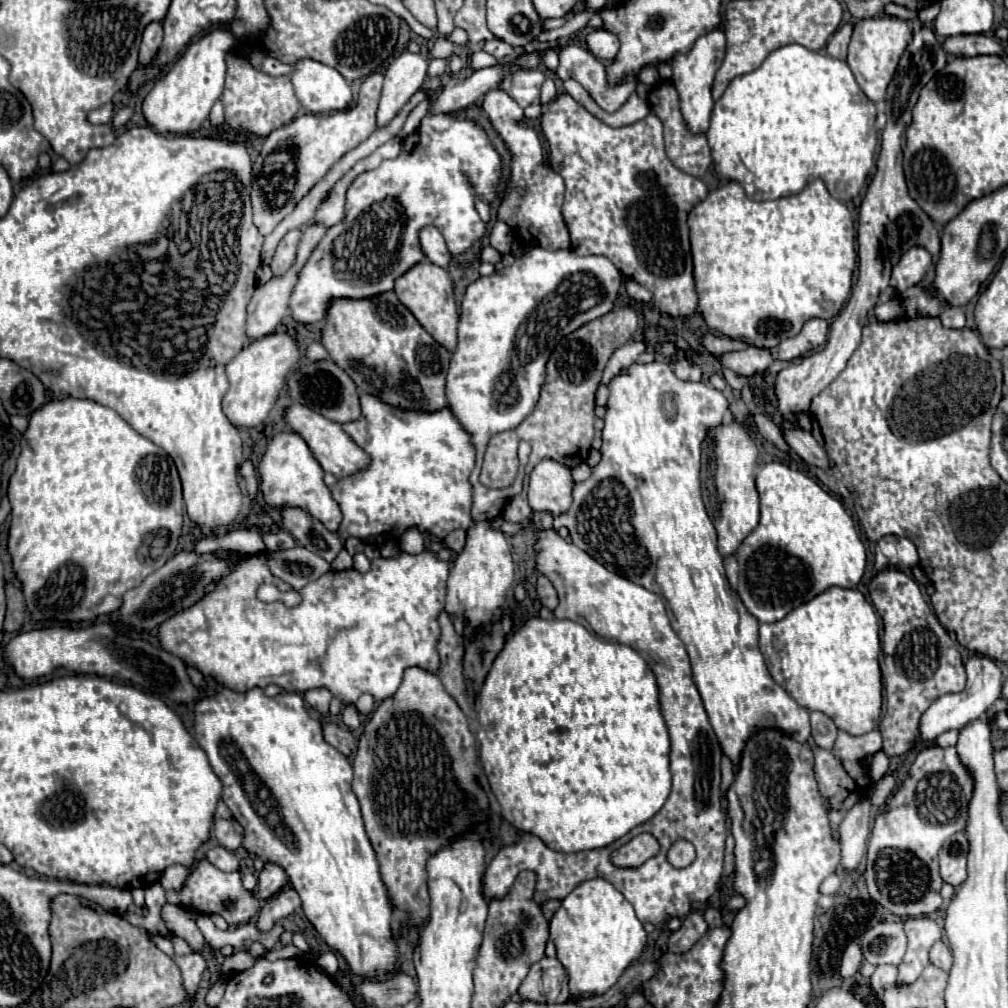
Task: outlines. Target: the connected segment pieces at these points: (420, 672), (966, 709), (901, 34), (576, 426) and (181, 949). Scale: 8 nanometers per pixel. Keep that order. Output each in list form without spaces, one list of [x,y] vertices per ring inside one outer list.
[[[406,667],[404,669],[404,677],[402,677],[402,683],[398,687],[398,691],[384,699],[380,703],[380,707],[374,711],[372,719],[368,721],[366,729],[364,729],[364,735],[358,743],[358,751],[354,755],[354,781],[352,781],[352,791],[356,793],[358,801],[360,801],[360,807],[362,807],[362,817],[364,817],[364,825],[366,825],[366,833],[376,849],[376,857],[378,857],[378,863],[380,863],[380,873],[384,877],[384,883],[388,885],[388,893],[392,897],[392,903],[394,903],[394,927],[400,925],[400,921],[418,921],[418,923],[424,923],[428,919],[428,889],[426,889],[426,861],[432,853],[436,853],[436,849],[440,849],[440,845],[444,845],[444,841],[448,841],[448,837],[452,837],[452,833],[462,833],[466,831],[468,827],[472,827],[476,821],[484,821],[488,815],[490,815],[490,803],[488,803],[488,795],[484,791],[484,787],[478,783],[478,775],[480,775],[480,767],[478,767],[478,761],[476,761],[476,741],[474,741],[474,735],[470,731],[470,725],[468,725],[468,719],[466,715],[462,713],[462,709],[458,707],[458,703],[454,701],[454,697],[450,697],[442,685],[442,681],[436,677],[436,673],[430,673],[422,667]]]
[[[970,655],[964,661],[966,667],[966,675],[968,675],[968,683],[966,689],[962,693],[956,695],[944,695],[940,699],[936,699],[920,717],[920,727],[918,727],[918,739],[914,741],[914,747],[918,747],[920,743],[928,743],[934,741],[938,735],[942,735],[944,731],[950,729],[962,729],[968,721],[980,717],[998,697],[1002,691],[1002,673],[996,667],[996,663],[990,657],[982,657],[982,655]]]
[[[872,17],[872,19],[860,19],[854,23],[850,49],[848,49],[848,65],[860,85],[860,89],[866,93],[868,99],[874,103],[884,101],[886,87],[898,67],[898,61],[908,45],[908,39],[912,37],[912,31],[904,19],[898,17]]]
[[[620,307],[582,325],[556,345],[546,363],[546,381],[542,385],[540,399],[534,411],[524,417],[516,429],[518,437],[532,445],[526,475],[544,457],[552,457],[566,467],[574,467],[586,461],[590,443],[594,439],[594,393],[598,389],[602,369],[610,355],[622,347],[636,329],[636,313],[630,307]]]
[[[168,933],[166,937],[172,939],[172,943],[174,943],[174,953],[176,953],[176,955],[188,955],[188,953],[192,953],[192,947],[190,947],[184,939],[176,937],[174,933]]]

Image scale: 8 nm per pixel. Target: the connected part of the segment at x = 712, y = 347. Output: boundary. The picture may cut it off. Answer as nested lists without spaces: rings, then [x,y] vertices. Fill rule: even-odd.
[[[704,333],[702,335],[702,345],[704,345],[704,351],[710,353],[712,357],[716,357],[716,359],[720,359],[726,353],[742,351],[742,349],[748,347],[748,343],[744,343],[742,339],[730,339],[730,337],[716,335],[716,333]]]

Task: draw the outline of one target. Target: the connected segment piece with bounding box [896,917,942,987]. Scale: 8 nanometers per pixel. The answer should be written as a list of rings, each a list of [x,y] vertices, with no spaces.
[[[930,917],[908,919],[904,923],[904,931],[908,937],[908,951],[898,965],[898,979],[896,985],[912,985],[930,965],[930,947],[942,939],[942,927]]]

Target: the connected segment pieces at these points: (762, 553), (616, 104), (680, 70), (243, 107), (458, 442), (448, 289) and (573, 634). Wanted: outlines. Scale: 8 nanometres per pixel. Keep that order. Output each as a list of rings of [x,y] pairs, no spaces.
[[[780,461],[766,463],[758,471],[756,489],[760,495],[760,523],[742,541],[736,553],[740,565],[738,597],[742,599],[750,615],[754,615],[760,623],[774,623],[784,619],[792,609],[814,599],[828,587],[836,585],[854,589],[860,583],[866,570],[866,549],[841,499],[828,495],[804,471],[793,469]]]
[[[570,43],[570,45],[558,47],[558,59],[560,59],[560,63],[558,63],[558,67],[556,67],[556,75],[558,75],[560,79],[568,79],[568,77],[576,79],[576,81],[590,93],[590,97],[592,97],[604,111],[608,111],[608,113],[618,111],[618,109],[626,103],[626,99],[630,97],[630,93],[636,91],[638,79],[636,79],[634,75],[624,75],[624,81],[612,85],[612,83],[608,81],[608,71],[606,71],[606,67],[604,67],[594,55],[590,55],[590,51],[582,49],[580,45]]]
[[[714,29],[706,35],[702,35],[694,47],[690,49],[690,53],[676,53],[670,61],[672,65],[672,81],[678,89],[678,95],[680,95],[680,109],[682,109],[682,115],[688,123],[688,129],[692,133],[706,133],[708,131],[708,125],[710,125],[710,115],[712,115],[712,107],[714,107],[714,101],[712,101],[712,95],[710,95],[710,89],[712,89],[712,81],[714,81],[714,75],[724,59],[724,49],[726,49],[726,37],[724,37],[724,31],[722,29]]]
[[[240,49],[230,53],[226,63],[228,63],[228,73],[226,73],[226,87],[222,93],[222,103],[226,111],[226,121],[234,129],[244,129],[254,135],[268,135],[274,129],[288,125],[288,121],[296,117],[300,103],[294,95],[294,87],[288,75],[270,77],[252,69],[252,65],[242,57]]]
[[[370,393],[360,395],[360,407],[362,415],[356,421],[342,423],[342,429],[370,455],[370,463],[354,475],[340,477],[338,483],[330,487],[332,499],[342,511],[342,523],[338,527],[340,539],[356,537],[360,541],[374,541],[380,545],[388,537],[398,537],[410,527],[416,527],[420,533],[436,539],[444,539],[454,529],[468,529],[472,525],[472,485],[468,477],[476,463],[476,447],[472,443],[472,435],[454,417],[450,407],[442,407],[438,411],[398,409]]]
[[[420,261],[396,279],[394,291],[400,303],[412,311],[412,315],[420,321],[420,325],[424,325],[424,329],[428,329],[428,333],[432,333],[432,337],[436,337],[440,345],[444,345],[448,351],[456,349],[458,309],[454,303],[454,285],[448,269],[432,265],[430,261]]]
[[[540,617],[528,619],[516,633],[512,633],[512,637],[508,637],[504,649],[500,651],[500,657],[496,657],[480,689],[480,701],[476,705],[476,713],[480,723],[480,731],[476,733],[476,739],[480,743],[480,761],[492,787],[492,793],[500,803],[502,817],[516,829],[540,837],[544,845],[548,845],[550,849],[556,849],[560,853],[578,853],[606,847],[612,841],[626,835],[630,829],[652,819],[662,809],[662,805],[670,795],[672,787],[672,775],[668,767],[670,741],[664,717],[660,713],[658,687],[652,669],[632,647],[616,641],[604,641],[588,633],[580,623],[568,619],[550,619],[550,621],[544,621]]]

